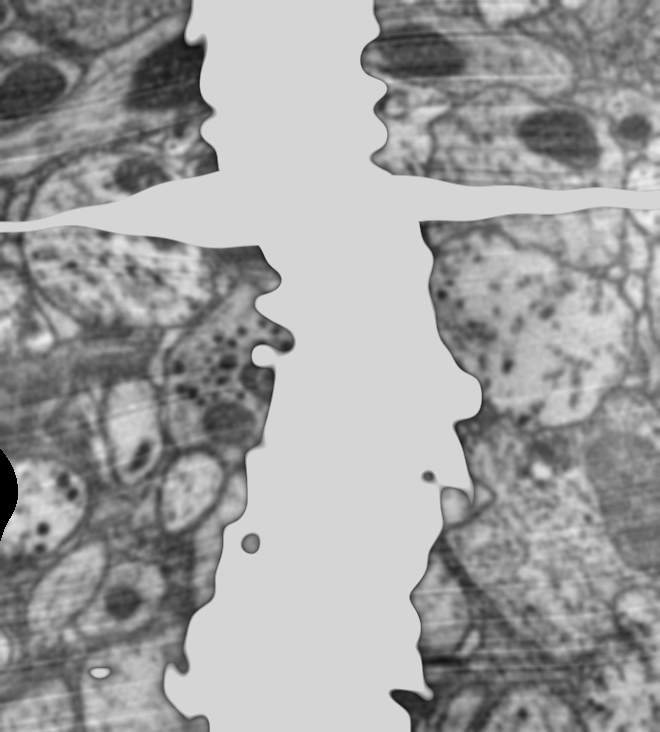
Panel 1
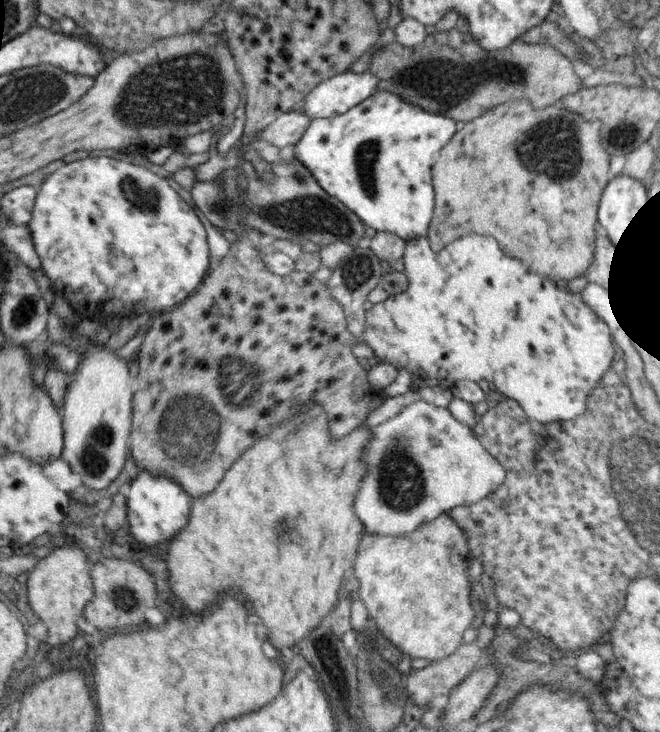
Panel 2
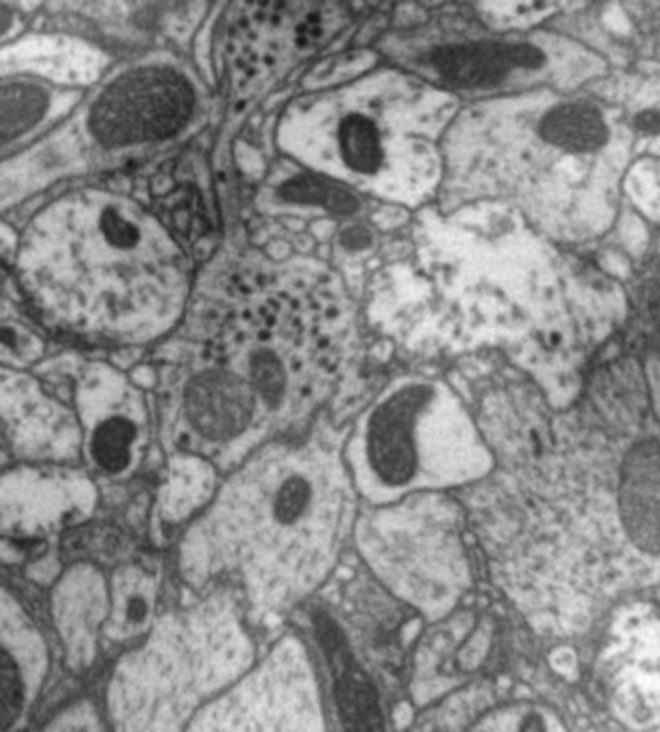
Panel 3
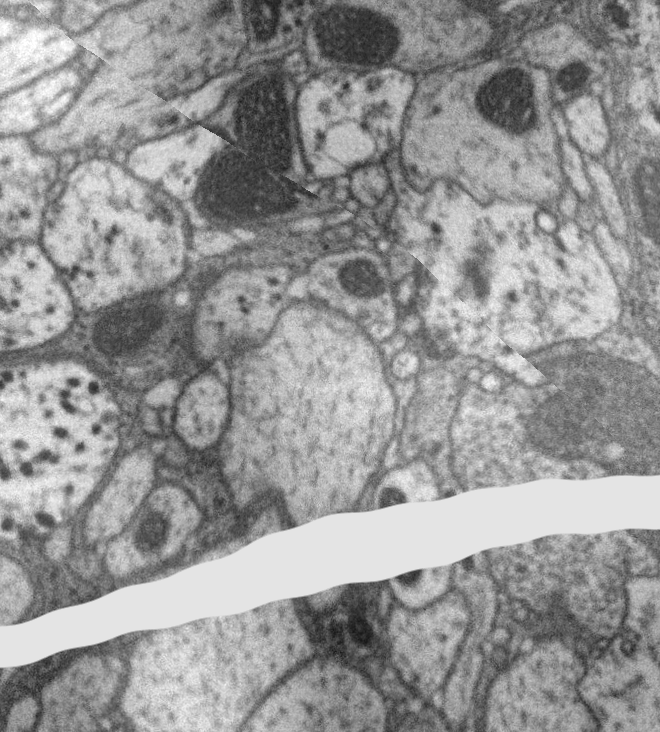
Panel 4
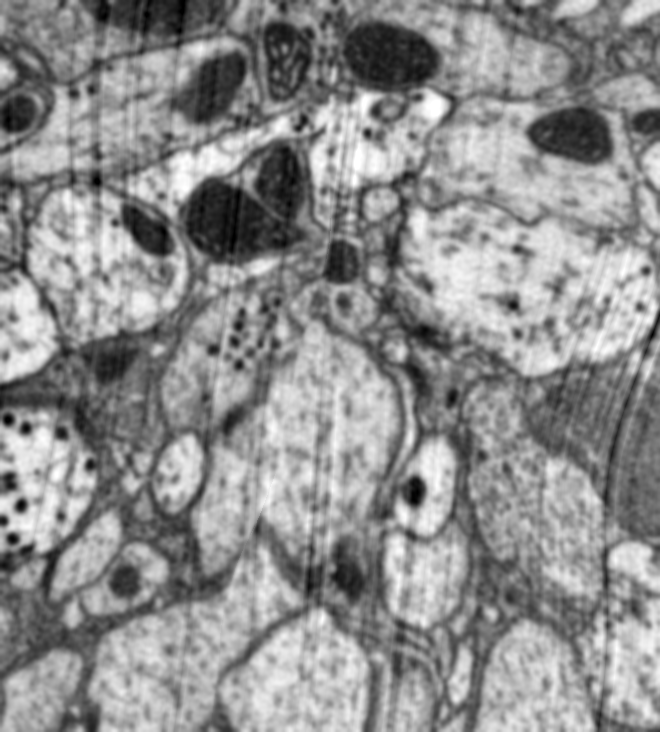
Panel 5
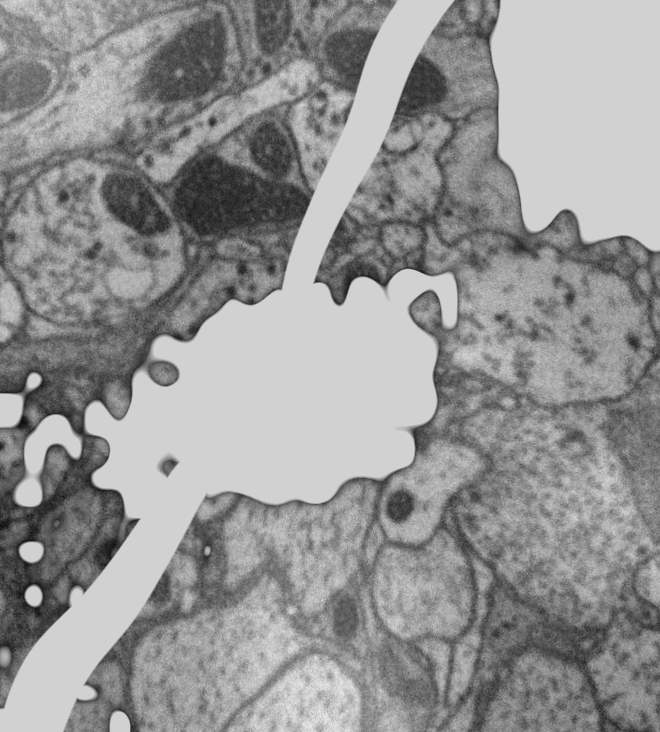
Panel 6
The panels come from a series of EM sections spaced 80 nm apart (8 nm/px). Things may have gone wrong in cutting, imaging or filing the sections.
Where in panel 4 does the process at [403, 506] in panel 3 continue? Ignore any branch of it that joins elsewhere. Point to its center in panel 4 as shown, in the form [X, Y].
[425, 646]

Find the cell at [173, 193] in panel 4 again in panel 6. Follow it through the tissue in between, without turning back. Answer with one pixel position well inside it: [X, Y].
[170, 151]

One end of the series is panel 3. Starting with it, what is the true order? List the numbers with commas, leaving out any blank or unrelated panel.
3, 2, 1, 6, 5, 4

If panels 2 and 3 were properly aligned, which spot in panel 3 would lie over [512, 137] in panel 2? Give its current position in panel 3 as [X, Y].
[529, 113]

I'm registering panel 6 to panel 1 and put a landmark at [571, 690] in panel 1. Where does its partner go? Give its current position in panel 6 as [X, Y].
[583, 668]

